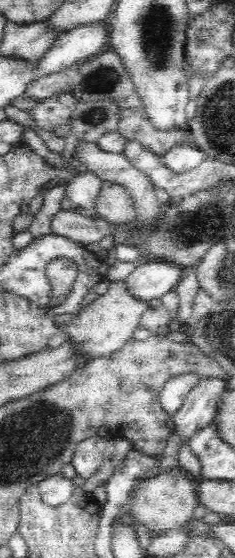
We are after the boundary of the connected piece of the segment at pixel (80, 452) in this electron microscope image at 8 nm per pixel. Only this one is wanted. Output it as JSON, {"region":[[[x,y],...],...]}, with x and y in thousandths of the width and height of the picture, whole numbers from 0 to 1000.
{"region":[[[409,778],[357,785],[319,803],[302,839],[353,860],[379,860],[430,835],[438,814],[464,790],[417,783]]]}

